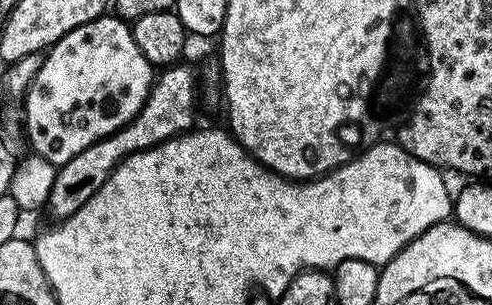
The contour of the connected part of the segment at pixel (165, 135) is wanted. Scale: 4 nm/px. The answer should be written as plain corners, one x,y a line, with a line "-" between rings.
180,61
172,66
162,68
158,72
157,82
152,86
145,105
133,118
121,128
114,131
109,137
89,145
89,149
81,149
73,161
62,164
55,172
55,180
51,191
47,194
46,206
51,206
51,211
56,215
56,220
62,221
69,218
109,177
127,156
135,151
147,151
175,135
184,134
196,126
195,103
197,107
197,71
193,66
186,67
186,62

